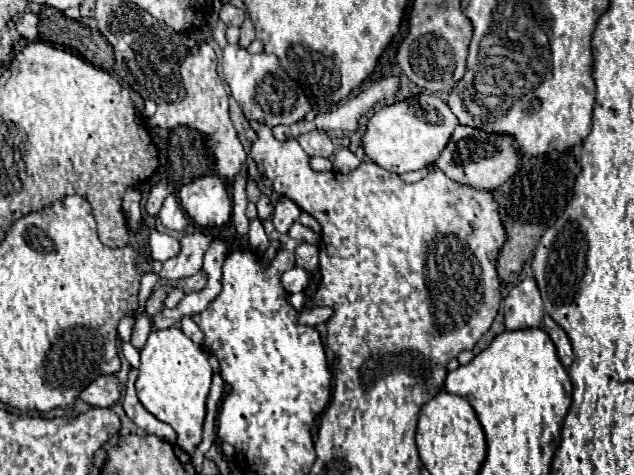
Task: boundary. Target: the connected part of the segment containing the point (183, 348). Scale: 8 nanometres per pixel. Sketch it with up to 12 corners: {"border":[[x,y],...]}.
{"border":[[181,328],[151,330],[137,396],[193,454],[213,368]]}

